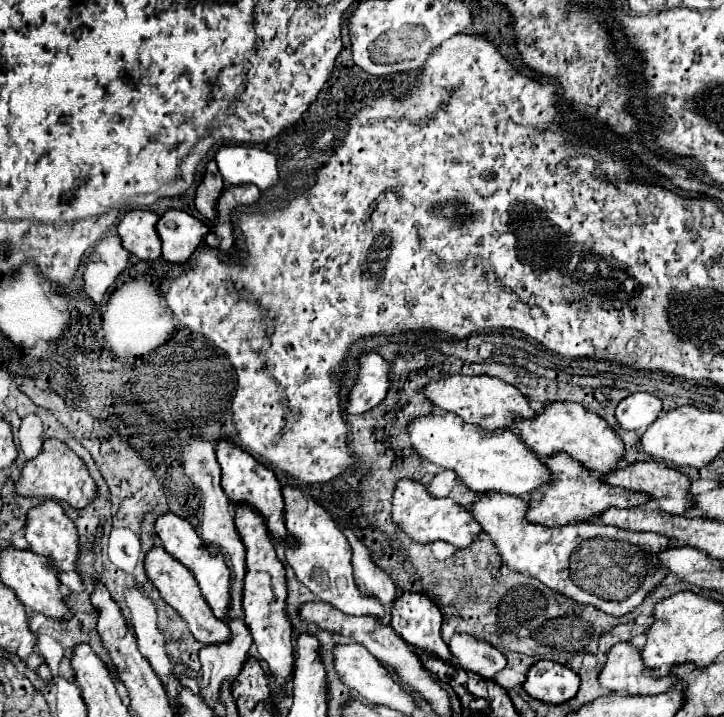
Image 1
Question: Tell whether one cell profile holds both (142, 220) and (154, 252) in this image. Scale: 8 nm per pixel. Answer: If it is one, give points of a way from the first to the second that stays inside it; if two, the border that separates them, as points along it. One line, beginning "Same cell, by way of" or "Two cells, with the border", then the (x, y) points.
Same cell, by way of (153, 236)

